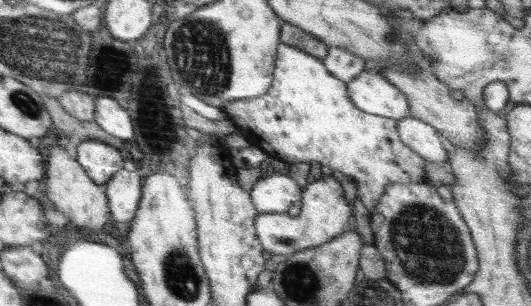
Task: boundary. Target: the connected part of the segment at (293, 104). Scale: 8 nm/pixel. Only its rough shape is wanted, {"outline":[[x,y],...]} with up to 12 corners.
{"outline":[[281,42],[271,89],[223,112],[252,147],[316,160],[375,209],[426,182],[397,120]]}

